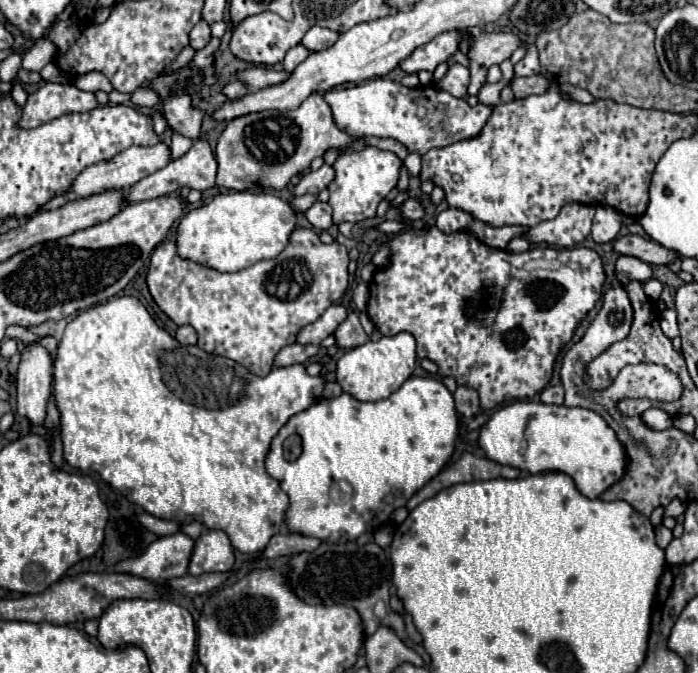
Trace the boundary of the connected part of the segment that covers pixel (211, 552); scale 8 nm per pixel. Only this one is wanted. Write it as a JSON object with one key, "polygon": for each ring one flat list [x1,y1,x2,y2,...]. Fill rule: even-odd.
{"polygon":[[205,531,195,543,189,575,227,573,235,565,235,553,229,537,223,531]]}

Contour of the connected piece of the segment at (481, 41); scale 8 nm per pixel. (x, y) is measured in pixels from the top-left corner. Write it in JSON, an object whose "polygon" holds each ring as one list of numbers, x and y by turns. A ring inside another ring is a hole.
{"polygon":[[481,33,479,37,473,39,471,49,469,49,469,59,471,59,471,85,469,85,469,95,477,95,479,89,485,85,485,75,487,75,491,65,499,65,505,59,513,55,515,49,519,49,523,41,515,33]]}

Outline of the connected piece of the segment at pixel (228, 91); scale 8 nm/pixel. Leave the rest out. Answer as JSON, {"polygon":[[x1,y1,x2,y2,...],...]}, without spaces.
{"polygon":[[231,81,223,87,223,95,227,99,235,99,235,97,241,97,245,93,247,93,247,89,245,89,245,85,241,85,241,81]]}

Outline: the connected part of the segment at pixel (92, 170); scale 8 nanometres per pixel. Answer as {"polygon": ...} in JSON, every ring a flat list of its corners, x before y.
{"polygon":[[157,143,157,145,153,145,153,147,129,147,129,149,125,149,123,153,115,155,115,157,109,159,109,161,101,161,101,163,95,163,95,165,83,169,83,171,73,179,71,187,69,187,65,193,59,193,59,195,51,197,45,205,41,205,39,211,53,211,53,209,63,207,63,205,69,203,69,201,85,199,85,197,99,195,99,193,105,193,105,191,127,189,129,185,135,185,135,183,141,181,143,177,147,177,147,175,155,173,157,169,165,167,169,161,171,161,171,151,167,149,165,143]]}

